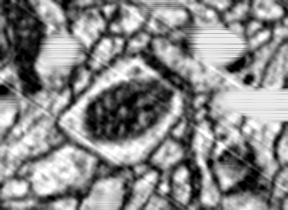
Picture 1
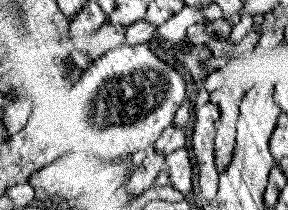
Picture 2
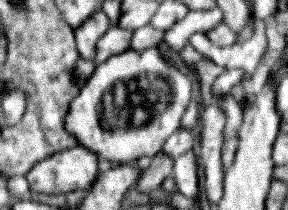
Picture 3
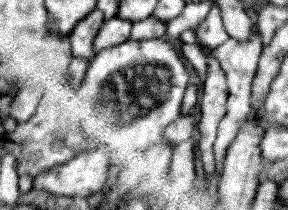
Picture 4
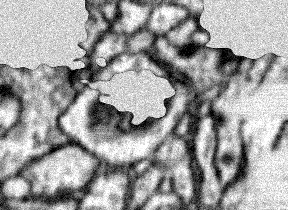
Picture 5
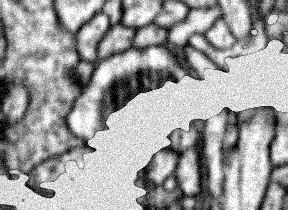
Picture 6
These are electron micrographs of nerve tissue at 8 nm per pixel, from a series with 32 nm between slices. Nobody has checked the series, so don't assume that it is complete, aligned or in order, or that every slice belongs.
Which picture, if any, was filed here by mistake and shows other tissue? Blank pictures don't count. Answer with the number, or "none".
none

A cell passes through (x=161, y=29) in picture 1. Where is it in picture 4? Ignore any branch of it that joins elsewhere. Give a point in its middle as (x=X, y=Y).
(x=169, y=7)

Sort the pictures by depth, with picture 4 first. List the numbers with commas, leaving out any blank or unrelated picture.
4, 6, 3, 2, 5, 1

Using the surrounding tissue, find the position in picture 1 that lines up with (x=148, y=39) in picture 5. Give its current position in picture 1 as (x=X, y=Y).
(x=148, y=39)

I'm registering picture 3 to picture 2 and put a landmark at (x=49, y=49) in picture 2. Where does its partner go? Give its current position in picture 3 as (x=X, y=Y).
(x=55, y=54)

